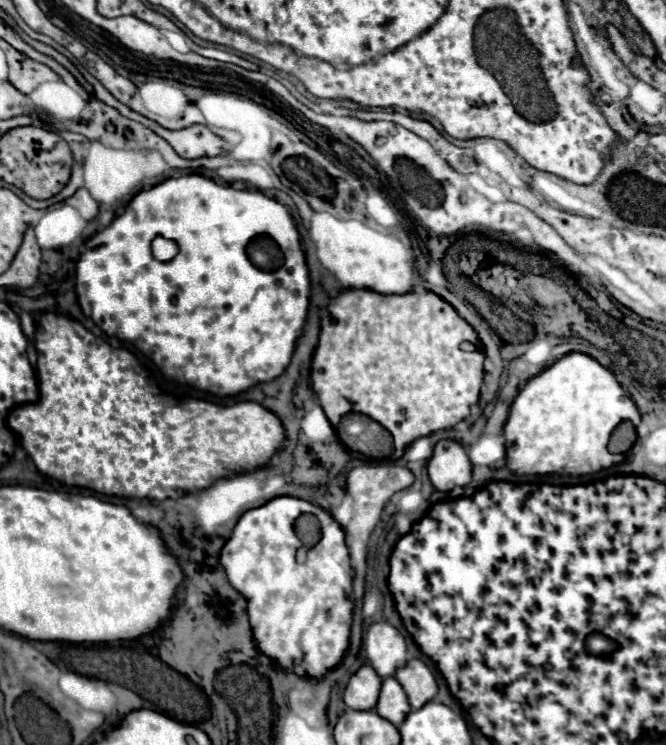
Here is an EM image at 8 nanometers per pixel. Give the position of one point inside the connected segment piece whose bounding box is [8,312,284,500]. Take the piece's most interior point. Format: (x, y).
(99, 418)

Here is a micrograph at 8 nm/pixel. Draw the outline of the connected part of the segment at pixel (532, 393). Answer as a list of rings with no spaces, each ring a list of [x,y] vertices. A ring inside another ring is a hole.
[[[570,352],[530,378],[512,402],[504,426],[508,468],[520,476],[584,476],[610,468],[624,460],[622,454],[610,454],[606,448],[612,430],[622,420],[630,420],[636,427],[640,424],[640,413],[628,392],[592,356]]]

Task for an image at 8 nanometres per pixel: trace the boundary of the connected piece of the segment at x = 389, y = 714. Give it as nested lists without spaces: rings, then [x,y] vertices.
[[[390,676],[390,678],[382,680],[380,698],[378,698],[378,704],[376,704],[374,710],[382,718],[392,722],[394,726],[400,726],[400,720],[404,720],[404,716],[410,712],[410,704],[408,704],[406,692],[400,688],[396,678]]]

